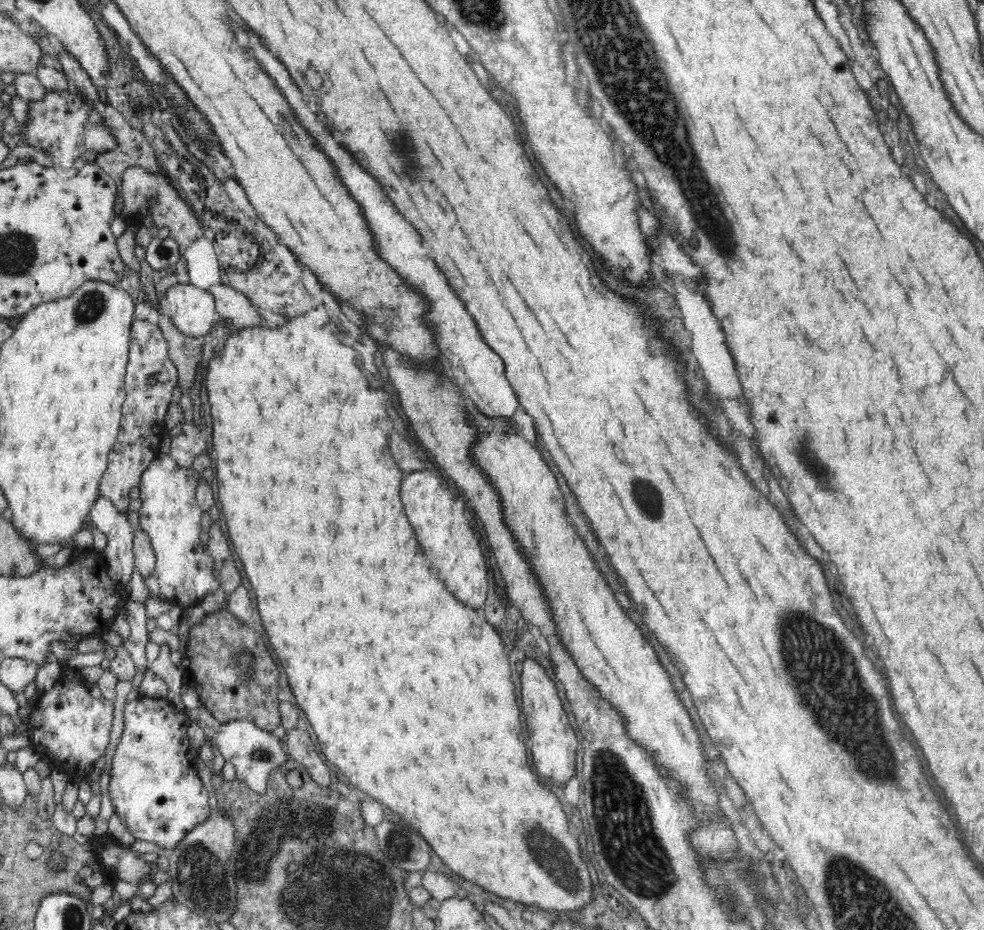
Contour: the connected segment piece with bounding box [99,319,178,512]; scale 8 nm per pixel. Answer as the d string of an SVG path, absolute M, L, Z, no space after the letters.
M133 320L129 330L129 360L124 382L124 404L121 408L121 424L116 442L108 454L107 468L99 483L99 496L107 496L113 500L114 506L125 512L130 502L130 490L139 486L144 469L156 458L162 435L165 432L164 416L172 398L172 390L178 385L178 370L168 355L168 341L162 330L147 320Z

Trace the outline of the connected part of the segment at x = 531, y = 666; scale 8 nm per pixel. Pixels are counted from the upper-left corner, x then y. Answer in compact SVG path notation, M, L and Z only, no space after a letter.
M526 657L522 662L522 712L527 732L530 732L530 752L534 756L534 767L540 776L550 777L552 782L565 786L576 773L576 750L578 740L568 723L562 702L556 693L554 681L534 658Z

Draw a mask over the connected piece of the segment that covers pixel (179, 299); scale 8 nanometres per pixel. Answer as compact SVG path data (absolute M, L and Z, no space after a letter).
M177 283L166 291L163 304L174 327L188 337L208 335L215 326L215 299L209 290Z

